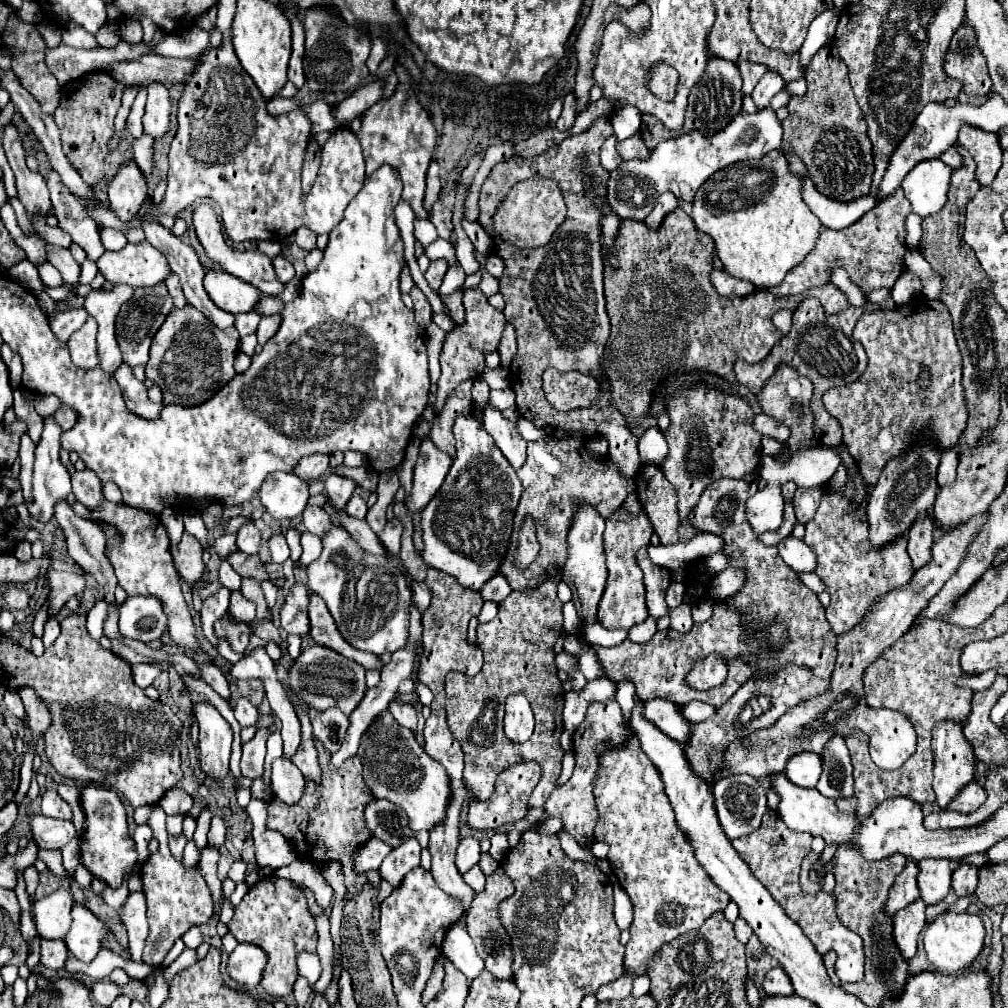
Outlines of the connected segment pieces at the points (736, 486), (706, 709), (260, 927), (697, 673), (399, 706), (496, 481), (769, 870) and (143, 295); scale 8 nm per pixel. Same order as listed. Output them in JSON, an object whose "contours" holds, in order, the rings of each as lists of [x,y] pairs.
{"contours":[[[[758,471],[748,473],[742,479],[722,477],[720,481],[714,481],[702,493],[700,503],[692,511],[690,519],[700,531],[722,535],[726,541],[724,553],[728,553],[734,559],[732,565],[742,567],[748,573],[748,583],[744,585],[744,589],[728,597],[726,603],[734,605],[738,611],[750,613],[748,621],[752,625],[766,625],[770,621],[782,619],[788,627],[790,641],[778,655],[766,651],[760,657],[758,675],[770,675],[786,663],[796,663],[808,665],[818,677],[830,677],[836,665],[836,633],[832,631],[830,623],[824,617],[822,603],[818,601],[816,593],[812,593],[796,577],[796,573],[778,557],[778,549],[766,547],[758,541],[756,533],[750,529],[750,523],[746,521],[746,499],[758,491],[758,481],[760,481]]],[[[690,701],[690,703],[682,705],[682,713],[684,713],[686,717],[690,717],[692,723],[702,723],[702,721],[714,717],[716,711],[718,711],[716,707],[710,707],[710,705],[702,703],[702,701]]],[[[266,877],[246,893],[242,903],[234,909],[234,917],[228,923],[228,929],[230,933],[234,933],[234,937],[240,943],[246,941],[246,943],[260,945],[268,953],[262,985],[270,995],[278,999],[290,995],[292,985],[298,979],[296,955],[300,951],[314,953],[318,943],[314,917],[306,905],[306,897],[302,889],[298,889],[292,881],[278,879],[278,877]]],[[[710,655],[694,665],[694,669],[686,675],[686,681],[690,687],[704,691],[704,689],[712,689],[712,687],[720,685],[726,679],[726,673],[728,671],[726,671],[724,659]]],[[[390,701],[390,707],[388,707],[388,711],[394,715],[394,719],[402,725],[402,727],[408,727],[408,729],[416,729],[416,723],[418,723],[418,719],[416,719],[416,711],[414,711],[414,707],[412,705],[406,705],[406,703],[400,703],[400,701]]],[[[458,417],[454,423],[454,437],[458,455],[446,475],[446,481],[422,511],[422,521],[420,521],[422,541],[424,541],[422,557],[430,567],[450,573],[452,577],[458,579],[458,583],[466,585],[468,589],[480,591],[488,579],[500,573],[500,565],[510,547],[512,521],[520,501],[522,483],[518,481],[516,471],[506,461],[502,451],[496,447],[494,439],[484,431],[484,427],[474,417]]],[[[768,809],[764,813],[764,821],[762,821],[760,829],[750,833],[750,835],[746,835],[746,837],[734,839],[732,845],[742,855],[742,859],[748,863],[752,873],[772,893],[772,897],[778,901],[778,905],[786,911],[786,915],[802,927],[802,931],[810,937],[810,941],[824,955],[834,945],[856,945],[858,937],[856,937],[854,931],[846,929],[838,921],[834,891],[832,893],[820,891],[816,895],[808,895],[808,893],[804,893],[800,889],[798,873],[800,873],[802,859],[806,857],[806,853],[810,853],[812,839],[814,837],[810,837],[810,833],[794,833],[792,829],[788,829],[784,825],[784,821],[778,817],[778,813],[774,809]]],[[[158,283],[154,287],[138,287],[130,301],[126,301],[118,313],[116,323],[116,339],[120,345],[120,351],[124,355],[124,363],[136,367],[148,363],[148,349],[152,345],[152,339],[156,335],[156,329],[164,323],[166,315],[172,311],[172,297],[164,283]]]]}

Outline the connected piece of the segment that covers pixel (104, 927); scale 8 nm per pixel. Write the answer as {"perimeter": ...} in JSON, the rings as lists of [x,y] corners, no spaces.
{"perimeter":[[[74,903],[74,907],[72,907],[72,929],[70,929],[70,933],[66,935],[66,939],[64,939],[68,951],[70,951],[72,955],[76,955],[80,961],[90,963],[90,961],[98,955],[98,951],[106,945],[106,937],[110,937],[110,927],[108,927],[108,923],[106,923],[104,919],[96,917],[88,907],[84,907],[84,905],[80,905],[80,903]]]}

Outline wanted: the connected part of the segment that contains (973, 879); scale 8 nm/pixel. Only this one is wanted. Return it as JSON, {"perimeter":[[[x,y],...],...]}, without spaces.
{"perimeter":[[[962,863],[952,873],[952,889],[958,897],[966,897],[974,893],[978,887],[978,867],[970,863]]]}

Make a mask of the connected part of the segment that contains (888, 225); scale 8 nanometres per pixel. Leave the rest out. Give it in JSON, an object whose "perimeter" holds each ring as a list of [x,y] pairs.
{"perimeter":[[[898,187],[890,197],[886,197],[880,205],[870,209],[862,219],[858,219],[854,225],[842,229],[842,231],[832,231],[822,227],[818,245],[814,251],[800,263],[796,265],[782,285],[770,287],[770,291],[778,297],[786,295],[798,295],[804,293],[810,287],[824,285],[830,279],[830,273],[836,265],[844,267],[850,275],[850,281],[858,285],[864,293],[870,293],[874,289],[882,287],[892,287],[894,281],[900,277],[904,271],[904,253],[906,253],[906,217],[910,215],[910,201],[906,201],[902,187]]]}

